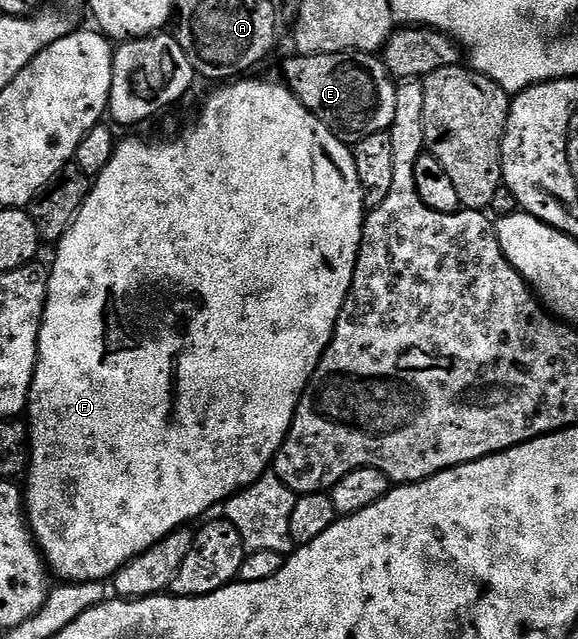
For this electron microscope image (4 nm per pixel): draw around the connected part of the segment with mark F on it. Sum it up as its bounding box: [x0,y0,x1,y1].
[23,77,367,583]

